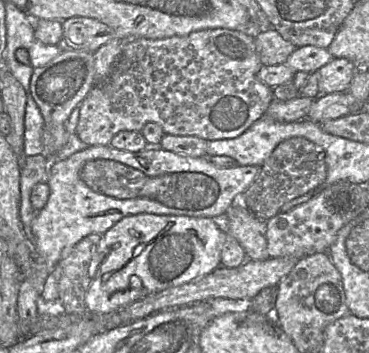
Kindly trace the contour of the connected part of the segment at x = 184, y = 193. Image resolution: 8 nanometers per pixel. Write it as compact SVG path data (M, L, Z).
M109 144L88 146L86 149L76 152L66 159L55 160L50 162L47 176L45 179L45 182L49 185L50 188L49 198L46 205L36 213L35 218L33 219L32 222L32 231L35 237L34 265L32 273L27 277L21 278L19 284L17 311L20 320L20 333L22 334L22 337L26 337L28 335L28 329L30 328L31 323L34 322L42 312L41 293L48 275L55 268L55 266L58 264L59 260L65 255L65 253L75 244L84 239L86 236L90 234L103 235L107 230L113 227L121 219L127 216L138 215L143 213L150 213L156 215L207 217L217 219L217 222L219 222L220 217L224 217L227 210L235 202L240 201L242 194L252 184L252 182L258 176L260 170L261 167L255 165L247 165L247 166L239 165L237 167L230 169L220 168L210 163L206 159L206 157L196 158L196 157L184 156L176 154L171 151L164 150L163 148L150 148L138 152L130 152L113 148Z

